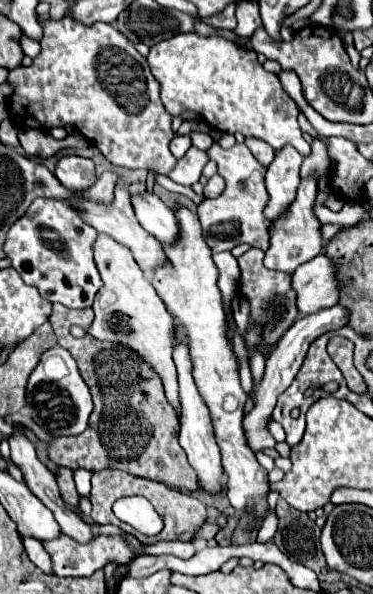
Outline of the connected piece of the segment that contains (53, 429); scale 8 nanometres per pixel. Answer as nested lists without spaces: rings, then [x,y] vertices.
[[[53,346],[41,356],[27,384],[27,404],[33,408],[35,424],[39,424],[51,436],[75,436],[87,428],[93,400],[73,356],[65,348]]]

